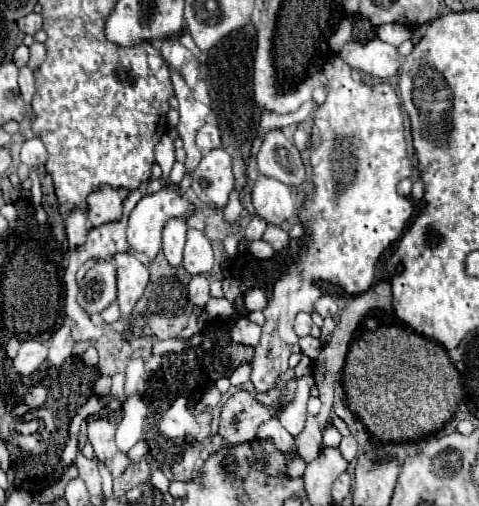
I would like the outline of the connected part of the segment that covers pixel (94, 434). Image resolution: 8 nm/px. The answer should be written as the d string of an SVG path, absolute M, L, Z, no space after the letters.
M88 419L88 441L94 447L94 455L102 461L112 459L116 453L116 425L108 419Z

